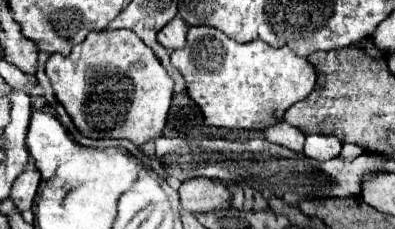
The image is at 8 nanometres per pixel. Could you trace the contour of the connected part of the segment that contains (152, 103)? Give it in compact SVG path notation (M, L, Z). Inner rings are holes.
M100 30L86 36L82 44L76 44L68 56L52 54L46 62L46 76L58 102L66 108L80 134L86 138L126 138L134 146L142 146L162 136L170 100L174 94L174 82L170 74L160 66L156 54L132 34L132 30Z

